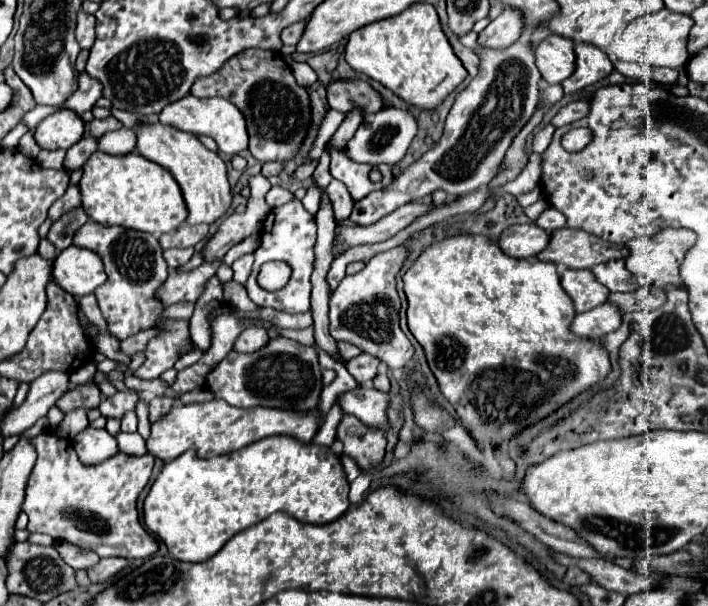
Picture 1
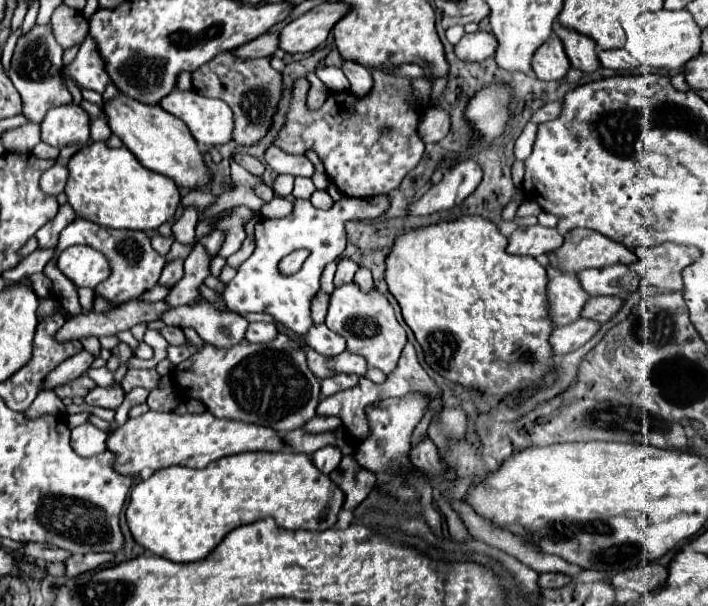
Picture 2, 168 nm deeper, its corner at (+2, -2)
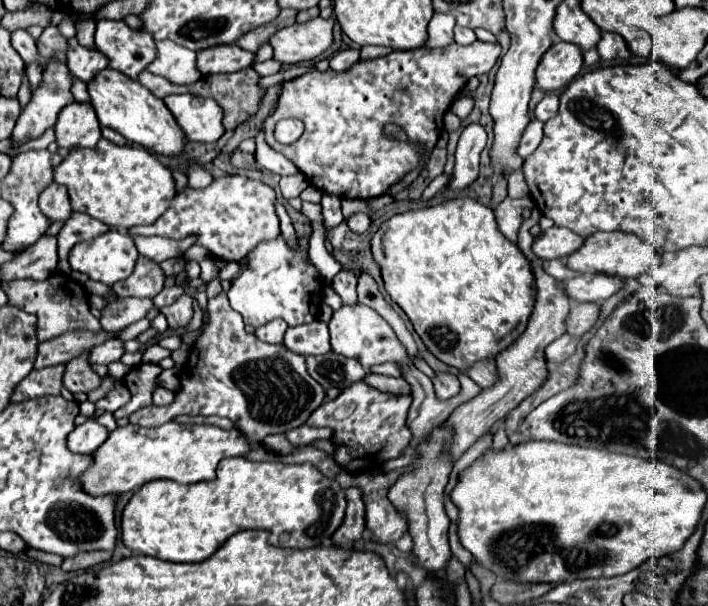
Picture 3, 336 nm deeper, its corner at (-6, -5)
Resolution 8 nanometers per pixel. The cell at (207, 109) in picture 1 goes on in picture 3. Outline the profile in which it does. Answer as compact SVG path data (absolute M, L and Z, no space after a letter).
M180 93L164 97L164 103L176 117L188 141L216 143L224 135L224 111L216 101L192 93Z

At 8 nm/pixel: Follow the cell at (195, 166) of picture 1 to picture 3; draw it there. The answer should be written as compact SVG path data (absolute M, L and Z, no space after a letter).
M104 69L88 83L88 91L92 99L90 103L92 107L96 107L100 125L118 131L122 137L126 137L126 141L146 147L152 153L164 157L178 157L184 153L186 135L182 133L174 115L170 113L170 109L164 105L162 99L154 97L138 81L124 77L122 73L116 73L112 69Z

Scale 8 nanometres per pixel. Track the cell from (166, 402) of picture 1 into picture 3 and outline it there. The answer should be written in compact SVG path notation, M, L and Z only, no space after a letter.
M158 387L156 391L154 391L154 405L158 405L158 407L162 407L162 405L170 405L172 401L174 401L174 393L172 391L168 391L168 389L162 389L162 387Z

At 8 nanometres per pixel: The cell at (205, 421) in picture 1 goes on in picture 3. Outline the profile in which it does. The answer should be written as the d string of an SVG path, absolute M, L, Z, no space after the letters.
M164 423L160 427L126 425L116 427L108 441L96 451L94 465L84 473L82 487L92 495L126 493L154 479L172 479L178 483L198 483L214 477L216 465L226 457L244 457L252 445L238 429L220 429L208 425L184 425Z

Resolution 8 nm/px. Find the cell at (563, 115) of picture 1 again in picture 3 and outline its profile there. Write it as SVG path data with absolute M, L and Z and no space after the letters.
M546 95L538 105L536 105L536 119L546 123L548 119L556 117L558 113L558 107L560 107L560 101L556 95Z

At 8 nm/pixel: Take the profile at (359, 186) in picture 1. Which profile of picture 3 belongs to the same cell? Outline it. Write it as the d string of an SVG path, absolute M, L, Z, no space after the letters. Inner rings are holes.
M474 41L472 45L460 47L450 45L442 49L410 49L410 51L392 51L386 57L378 57L374 61L358 61L344 73L326 71L318 73L316 69L284 83L282 95L278 99L276 111L266 119L266 143L286 155L308 179L310 185L320 191L338 195L340 199L372 199L384 195L392 185L400 183L410 171L414 171L424 159L430 157L436 141L444 129L442 117L452 105L460 87L476 75L488 73L500 57L498 43ZM280 119L300 119L304 121L304 133L296 143L282 145L274 139L274 125ZM396 123L402 125L408 141L390 141L382 137L382 125Z

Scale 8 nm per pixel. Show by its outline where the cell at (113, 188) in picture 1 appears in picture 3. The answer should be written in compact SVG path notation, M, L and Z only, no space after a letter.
M100 139L96 149L72 149L54 169L54 181L68 189L74 211L84 211L114 229L152 225L176 197L174 177L154 153L142 147L118 147L106 139Z

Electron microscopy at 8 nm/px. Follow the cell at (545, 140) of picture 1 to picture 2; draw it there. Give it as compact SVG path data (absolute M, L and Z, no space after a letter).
M528 122L522 130L522 134L518 136L516 144L514 144L514 156L516 160L526 160L532 152L532 146L534 146L534 138L536 138L536 130L538 126L534 122Z

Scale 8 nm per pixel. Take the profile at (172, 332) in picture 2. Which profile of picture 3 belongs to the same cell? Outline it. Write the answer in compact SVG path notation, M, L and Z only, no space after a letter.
M222 291L214 299L208 299L208 311L210 311L210 323L192 343L188 363L180 375L180 389L176 391L176 401L168 407L156 407L156 405L144 407L130 415L130 423L136 423L140 427L158 427L172 421L178 415L196 416L198 413L202 416L228 417L236 429L240 429L250 441L256 443L262 443L262 439L268 435L286 433L304 425L308 417L314 413L314 409L324 403L326 397L322 385L308 375L306 359L286 349L286 345L262 343L256 339L256 335L246 333L242 317L228 303L226 291Z

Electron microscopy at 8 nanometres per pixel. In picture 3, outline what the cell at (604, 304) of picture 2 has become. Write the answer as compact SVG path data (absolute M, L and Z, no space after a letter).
M574 303L572 315L568 315L568 333L570 335L584 335L594 327L600 315L598 303Z

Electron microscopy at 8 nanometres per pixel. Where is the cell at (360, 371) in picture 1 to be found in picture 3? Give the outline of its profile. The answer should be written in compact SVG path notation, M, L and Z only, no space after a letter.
M326 353L318 357L308 357L308 373L324 387L338 387L346 389L348 385L356 381L364 381L366 369L360 365L360 361L338 355L338 353Z

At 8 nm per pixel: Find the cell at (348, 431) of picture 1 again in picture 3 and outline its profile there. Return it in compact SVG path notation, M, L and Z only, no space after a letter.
M358 487L346 489L346 501L348 501L348 509L344 523L332 535L332 541L342 547L350 547L356 539L362 537L362 531L366 529L366 505L362 491Z

